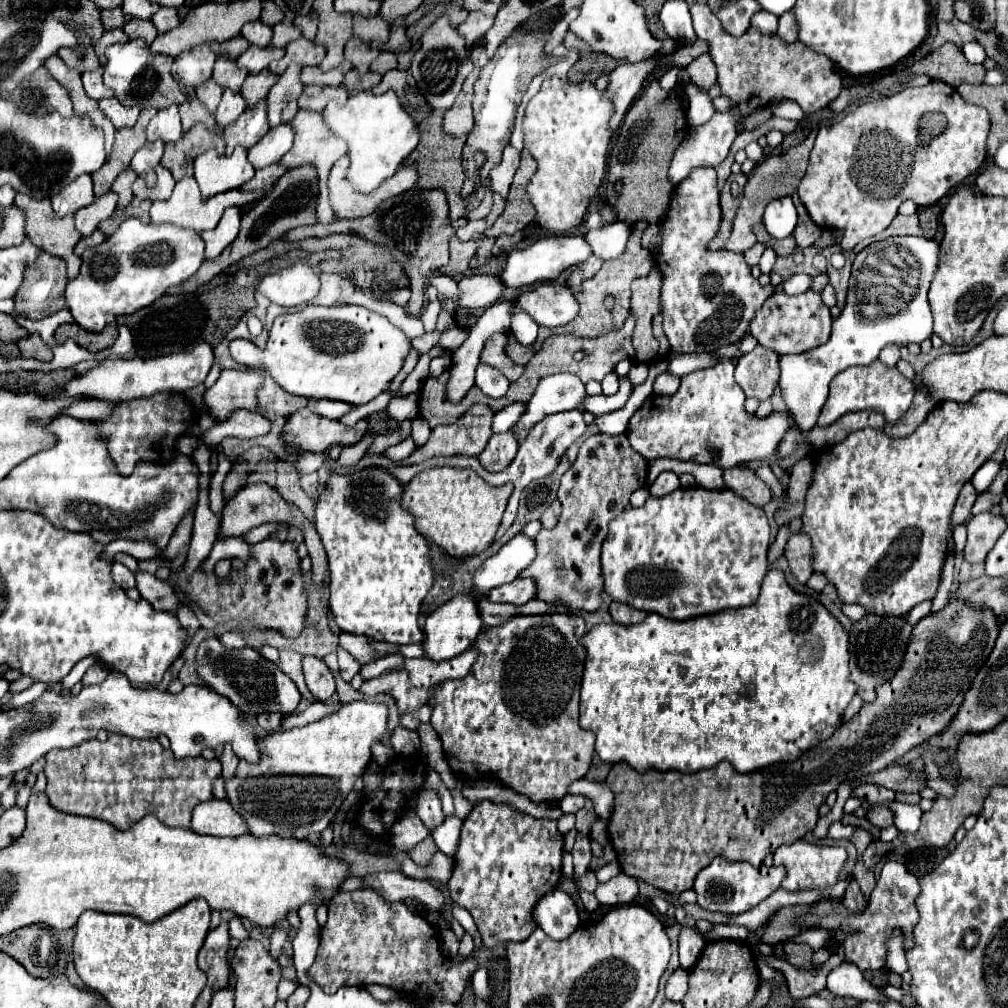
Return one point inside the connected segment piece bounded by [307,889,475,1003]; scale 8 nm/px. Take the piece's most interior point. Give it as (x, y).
(366, 940)

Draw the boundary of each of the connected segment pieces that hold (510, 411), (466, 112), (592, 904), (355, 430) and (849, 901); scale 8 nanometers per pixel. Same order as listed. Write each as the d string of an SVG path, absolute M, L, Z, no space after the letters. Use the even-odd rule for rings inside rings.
M511 403L507 405L505 409L501 409L497 415L495 415L495 423L493 423L493 431L495 433L503 433L503 431L509 431L515 427L515 423L519 423L519 419L525 415L527 411L527 403Z
M475 47L471 51L471 59L475 61L475 69L465 79L463 89L461 89L461 95L457 97L457 103L445 113L445 133L451 135L451 137L467 135L473 129L474 117L471 95L473 95L473 83L479 77L479 63L477 63L479 53L481 53L481 47Z
M577 885L577 893L579 893L579 897L581 901L583 901L583 905L585 905L585 909L587 909L587 911L595 911L595 909L597 909L597 905L600 905L599 901L597 901L597 897L595 897L593 893L589 893L589 891L581 889L579 885Z
M309 407L299 409L287 419L283 439L299 451L325 451L331 445L355 445L367 433L369 421L361 419L355 427L337 421L337 431L329 431L329 419L313 413Z
M853 881L853 885L849 885L849 887L847 887L847 891L845 891L845 899L843 899L843 905L845 905L845 907L851 911L851 913L865 911L867 901L865 901L863 893L859 891L857 881Z

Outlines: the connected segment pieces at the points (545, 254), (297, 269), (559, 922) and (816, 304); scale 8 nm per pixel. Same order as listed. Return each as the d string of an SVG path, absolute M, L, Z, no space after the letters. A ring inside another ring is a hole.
M551 235L535 241L527 249L513 249L507 257L507 265L501 273L501 279L507 287L523 287L537 281L557 279L567 267L579 265L593 255L585 235Z
M295 263L277 273L269 273L261 279L257 291L271 303L281 307L297 307L309 303L319 291L319 273L313 267Z
M555 889L551 895L545 895L539 901L535 921L549 937L565 939L571 935L571 931L575 931L575 927L579 927L581 919L573 899L565 891Z
M783 291L771 295L763 307L755 313L755 319L749 325L751 335L759 341L759 345L773 349L779 355L787 353L803 353L815 349L829 341L833 317L829 307L821 301L821 295L813 291L805 291L803 295L783 295Z

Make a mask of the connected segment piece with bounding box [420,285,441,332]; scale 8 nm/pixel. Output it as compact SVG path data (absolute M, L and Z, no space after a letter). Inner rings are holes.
M429 285L426 289L429 298L425 310L420 316L426 332L431 332L435 329L438 316L441 312L441 305L437 300L437 290Z

